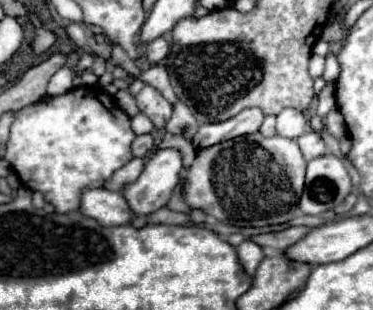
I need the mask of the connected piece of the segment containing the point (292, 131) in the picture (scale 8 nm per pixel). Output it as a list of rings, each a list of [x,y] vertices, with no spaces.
[[[283,109],[277,115],[277,133],[283,137],[291,137],[297,139],[299,135],[303,135],[309,129],[309,121],[307,117],[299,111],[299,109]]]

